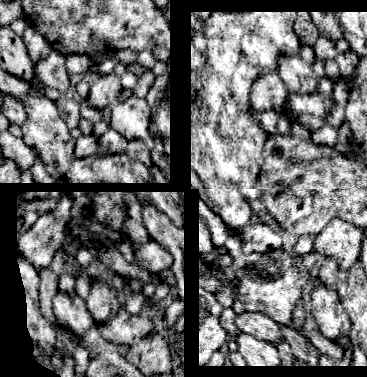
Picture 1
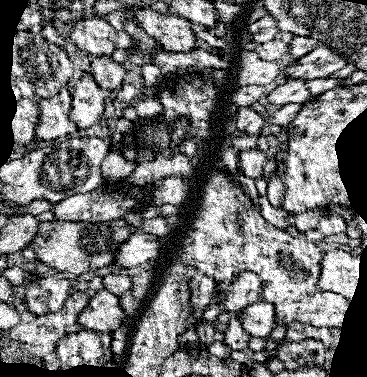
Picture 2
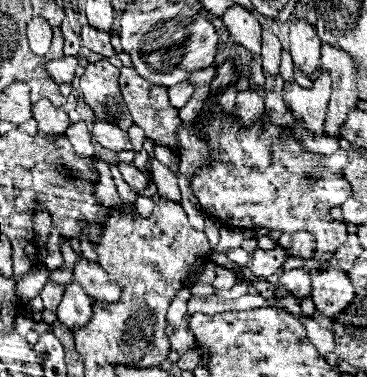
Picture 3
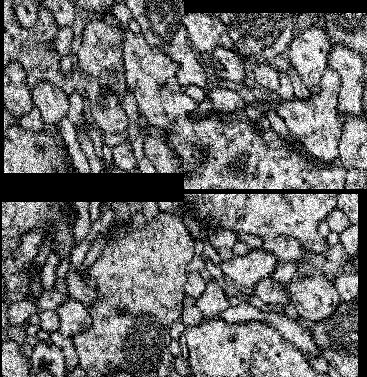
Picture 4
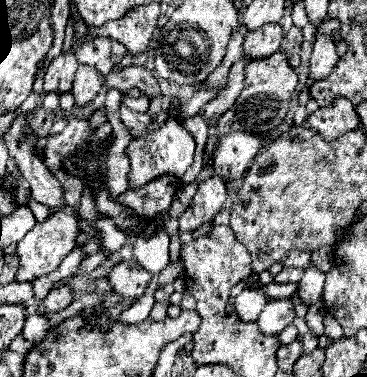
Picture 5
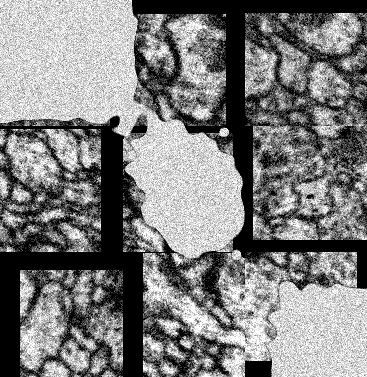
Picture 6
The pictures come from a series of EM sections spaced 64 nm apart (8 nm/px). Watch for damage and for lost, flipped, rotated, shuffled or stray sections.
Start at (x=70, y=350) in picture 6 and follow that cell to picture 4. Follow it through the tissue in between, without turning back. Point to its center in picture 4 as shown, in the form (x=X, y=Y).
(x=78, y=289)

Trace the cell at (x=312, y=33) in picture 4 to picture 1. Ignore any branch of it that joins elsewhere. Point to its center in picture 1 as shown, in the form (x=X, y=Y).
(x=70, y=313)

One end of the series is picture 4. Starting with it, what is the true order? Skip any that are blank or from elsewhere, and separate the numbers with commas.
4, 3, 2, 1, 5, 6

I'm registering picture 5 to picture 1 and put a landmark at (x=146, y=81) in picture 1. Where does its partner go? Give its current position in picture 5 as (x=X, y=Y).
(x=163, y=284)

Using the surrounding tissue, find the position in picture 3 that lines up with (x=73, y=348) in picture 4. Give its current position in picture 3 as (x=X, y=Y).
(x=71, y=336)

